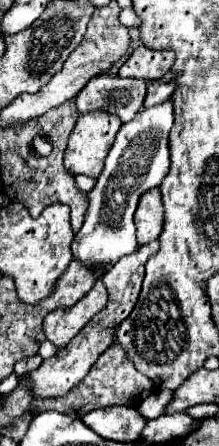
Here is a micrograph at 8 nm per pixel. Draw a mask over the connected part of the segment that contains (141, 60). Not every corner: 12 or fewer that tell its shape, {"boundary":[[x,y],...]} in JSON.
{"boundary":[[139,46],[119,68],[121,78],[161,78],[175,60],[171,50]]}

